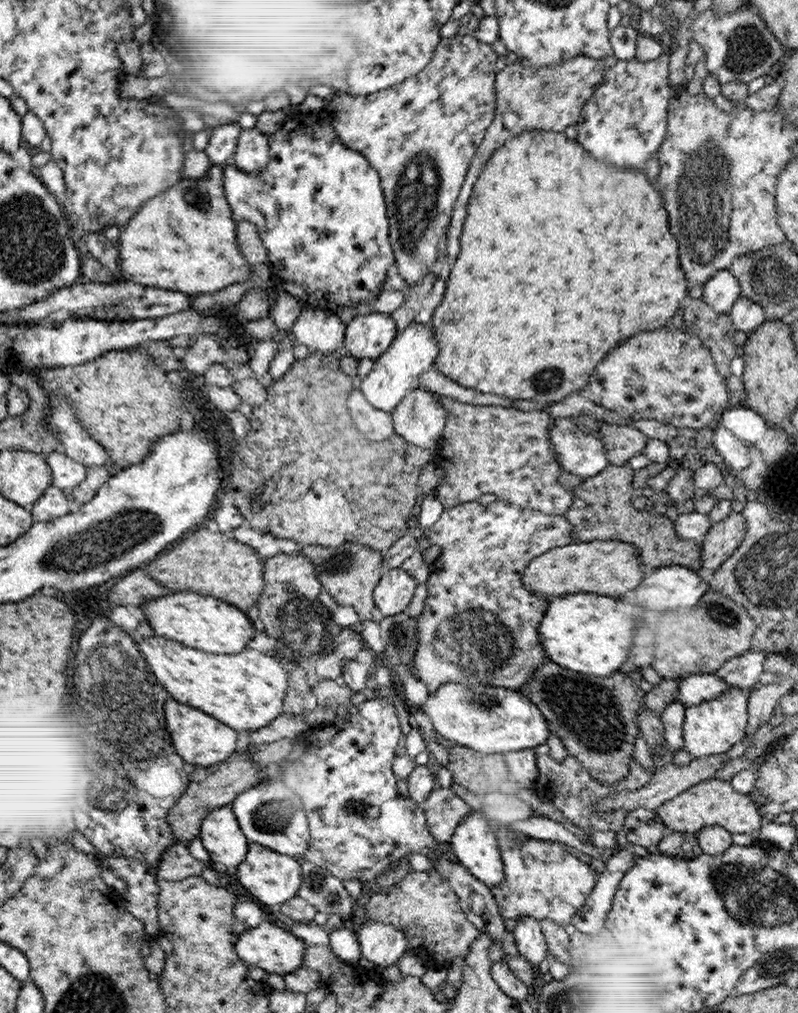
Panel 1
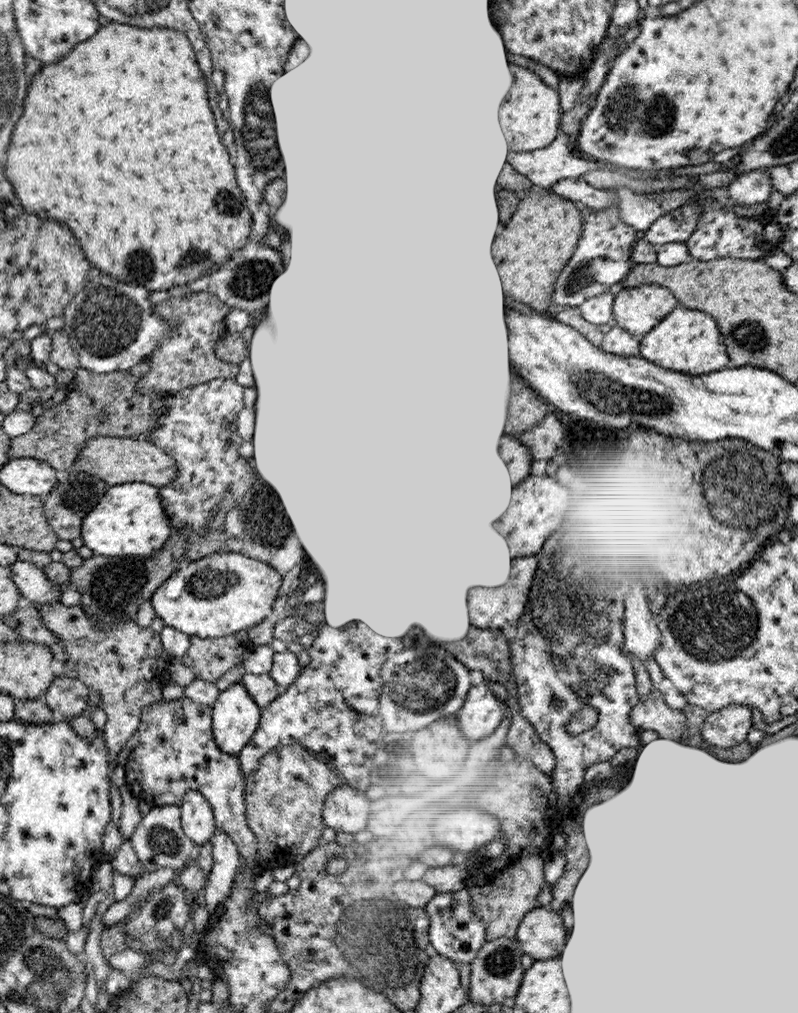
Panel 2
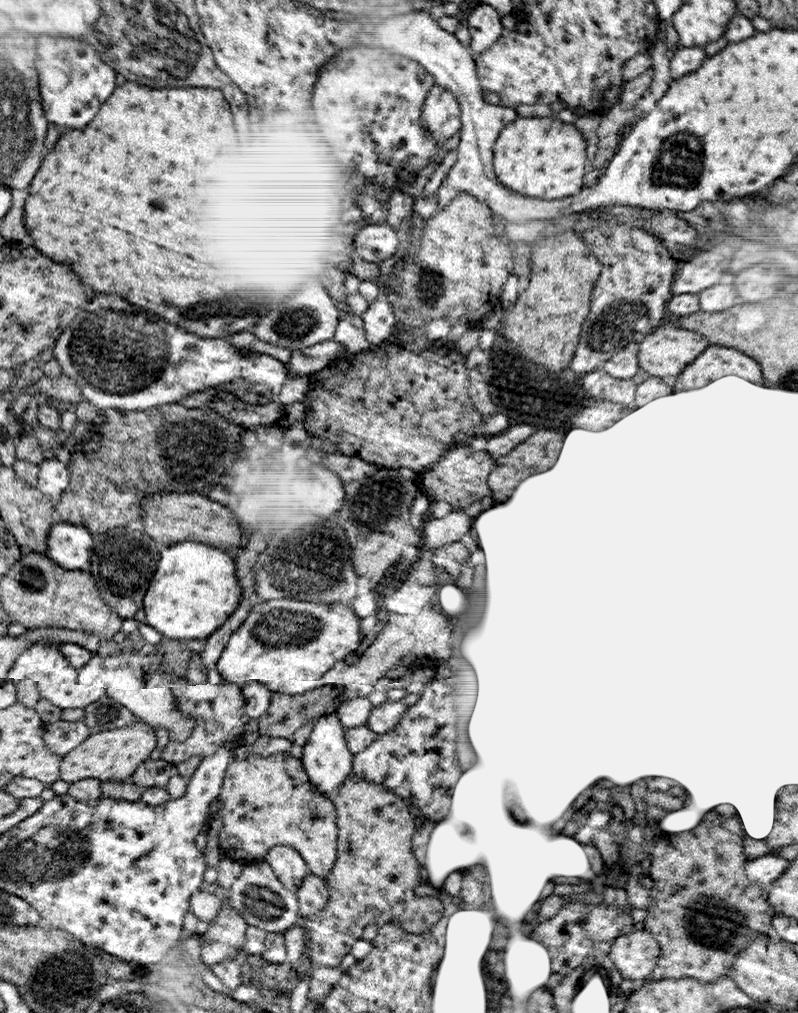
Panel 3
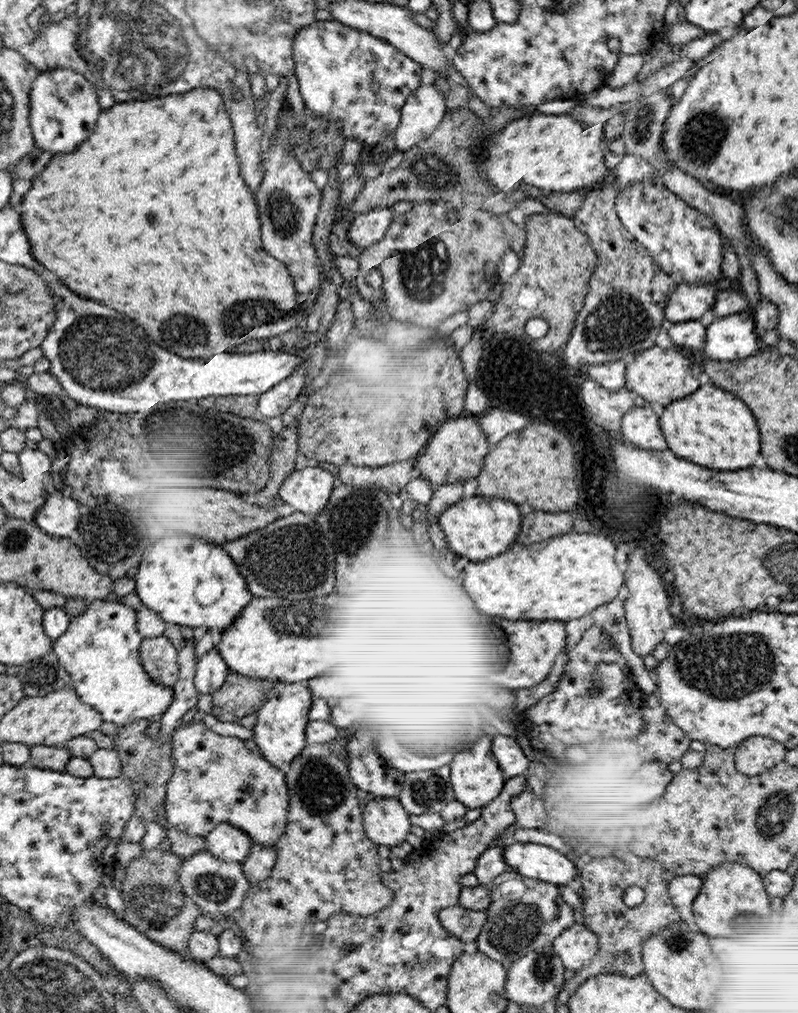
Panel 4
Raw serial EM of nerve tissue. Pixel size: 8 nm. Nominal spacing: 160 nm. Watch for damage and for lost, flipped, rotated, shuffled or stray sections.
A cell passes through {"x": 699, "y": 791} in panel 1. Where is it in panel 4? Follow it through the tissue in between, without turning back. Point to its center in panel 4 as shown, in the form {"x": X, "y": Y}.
{"x": 52, "y": 719}

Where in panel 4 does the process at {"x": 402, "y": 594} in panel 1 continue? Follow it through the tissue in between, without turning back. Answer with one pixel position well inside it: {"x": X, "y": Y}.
{"x": 308, "y": 489}

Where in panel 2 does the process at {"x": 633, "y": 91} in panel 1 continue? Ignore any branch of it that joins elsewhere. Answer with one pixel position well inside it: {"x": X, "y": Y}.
{"x": 54, "y": 13}

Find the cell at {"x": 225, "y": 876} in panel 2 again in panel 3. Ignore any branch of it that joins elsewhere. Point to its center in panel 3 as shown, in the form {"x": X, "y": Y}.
{"x": 315, "y": 894}

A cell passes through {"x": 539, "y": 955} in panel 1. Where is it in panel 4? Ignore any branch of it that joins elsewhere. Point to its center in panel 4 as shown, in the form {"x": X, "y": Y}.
{"x": 229, "y": 843}

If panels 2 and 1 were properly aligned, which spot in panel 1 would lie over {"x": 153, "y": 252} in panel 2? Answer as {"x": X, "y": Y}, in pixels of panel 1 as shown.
{"x": 521, "y": 368}

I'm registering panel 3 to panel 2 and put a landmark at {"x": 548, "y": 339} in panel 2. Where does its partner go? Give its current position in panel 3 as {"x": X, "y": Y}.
{"x": 579, "y": 404}

